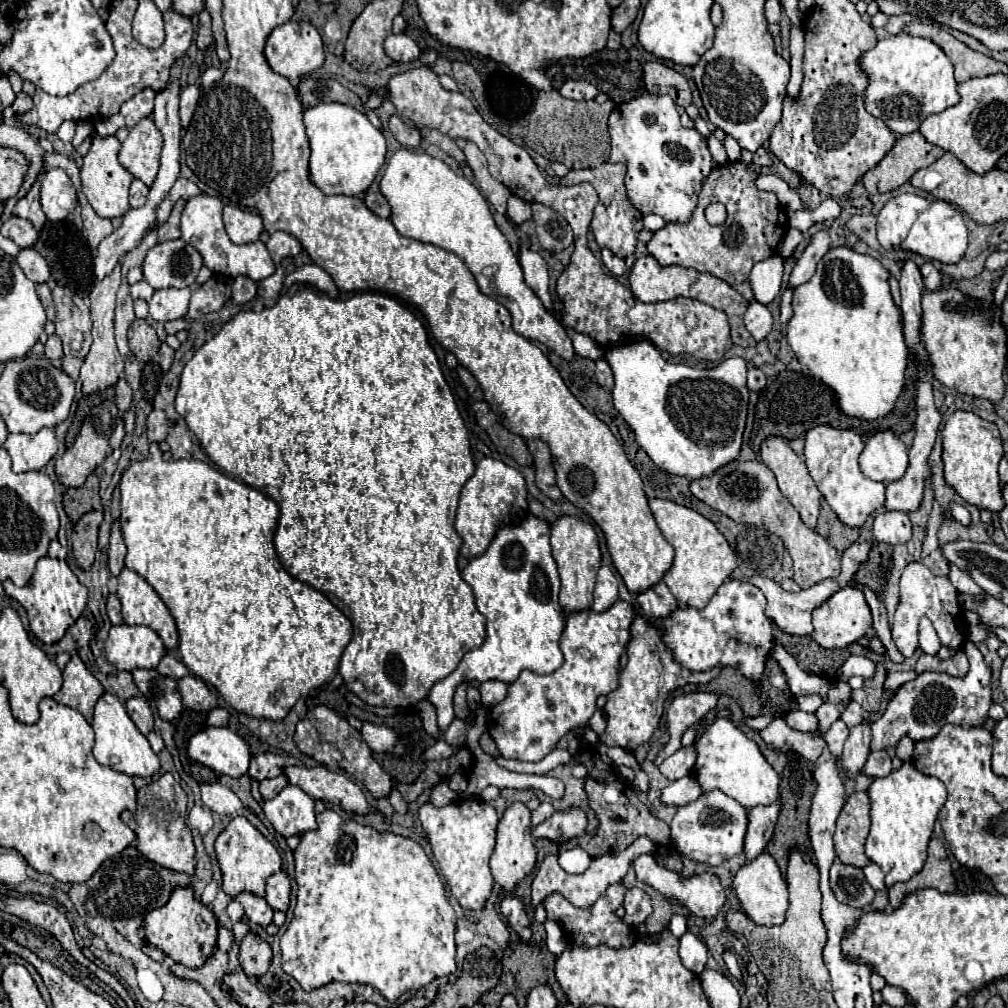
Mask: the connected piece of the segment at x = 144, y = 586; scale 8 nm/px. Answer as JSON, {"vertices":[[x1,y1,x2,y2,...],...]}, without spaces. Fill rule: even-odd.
{"vertices":[[123,569,117,577,117,597,123,605,123,619,127,625,147,625,163,639,167,651,177,649,179,631,169,609,155,593,155,589,131,569]]}

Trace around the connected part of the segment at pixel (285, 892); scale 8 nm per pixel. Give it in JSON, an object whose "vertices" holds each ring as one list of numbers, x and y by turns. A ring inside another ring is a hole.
{"vertices":[[275,873,267,879,267,895,265,901,277,909,277,911,287,911,289,909,289,895,291,895,291,881,287,879,287,875]]}

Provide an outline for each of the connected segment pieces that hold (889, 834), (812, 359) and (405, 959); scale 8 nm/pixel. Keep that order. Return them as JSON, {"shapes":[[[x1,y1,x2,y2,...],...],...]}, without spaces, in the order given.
{"shapes":[[[905,761,901,769,891,775,875,779,867,789,867,795,871,801,871,831,865,843,867,857,883,869,885,883,891,887,893,883,911,879,921,871,927,859,927,843,933,835,937,813,947,801,947,789,939,779,923,775]],[[849,247,831,249,817,265,817,273,811,281,793,291,793,319,787,323,787,343,797,359,809,367,813,377,821,379,837,393,839,407,847,415,869,421,883,417,893,409,903,389,909,359,903,325,899,321,899,311,893,305,887,277,889,273,877,259,859,255]],[[325,809,317,815,317,831,307,831,301,835,301,843,295,849,295,881,297,881,297,905,293,911,293,919,281,937,281,953,283,953,283,971,297,979,297,983,305,991,313,991,317,987,323,987,331,981,341,983,363,983,373,985,387,1001,395,1001,401,993,409,989,419,989,427,983,431,983,437,977,455,973,455,911,445,895,445,887,431,863,431,859,425,855,423,847,415,843,413,839,405,839,395,833,379,833,373,827,361,825,353,819,341,817,333,809]]]}

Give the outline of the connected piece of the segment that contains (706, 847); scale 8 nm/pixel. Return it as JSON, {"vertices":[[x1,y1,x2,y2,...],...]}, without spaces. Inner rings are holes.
{"vertices":[[711,791,709,795,701,795,697,803,689,807,679,807,673,823,671,823,671,845,685,857,705,863,719,865,725,859,743,851,743,837,747,829,747,811,735,799,725,795,723,791]]}

